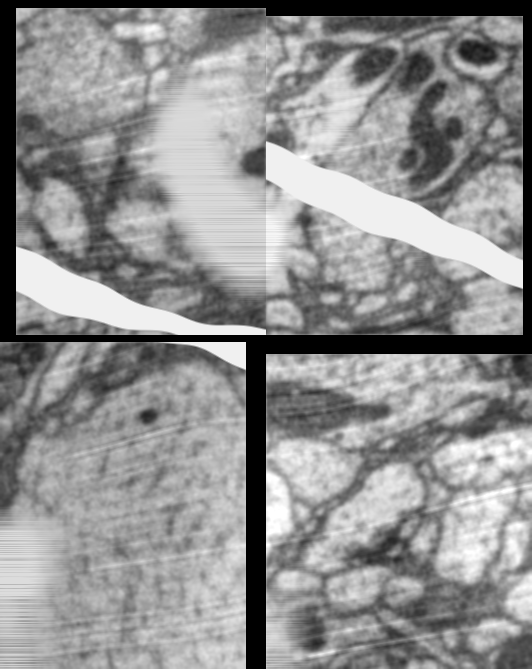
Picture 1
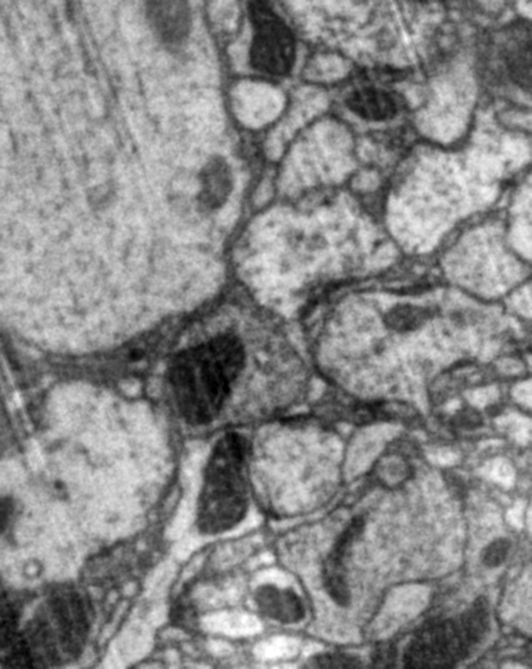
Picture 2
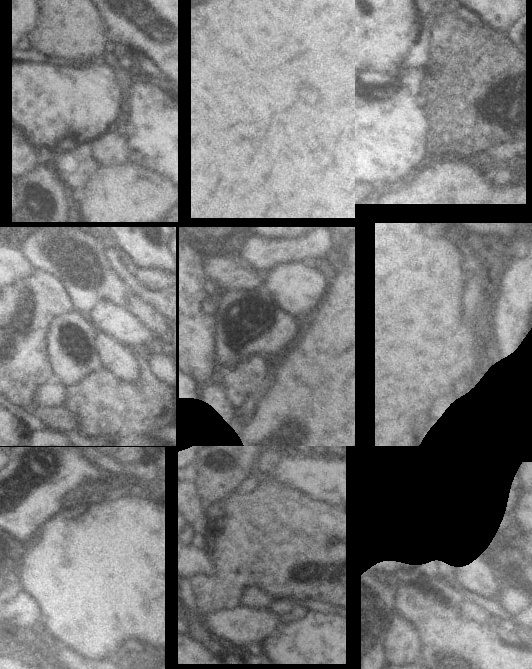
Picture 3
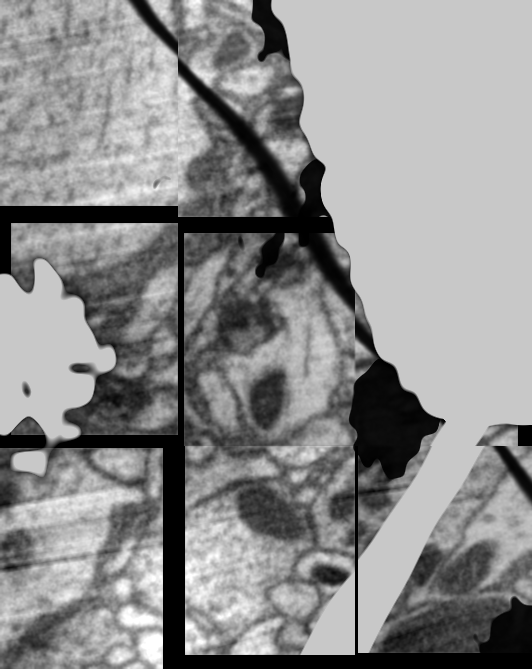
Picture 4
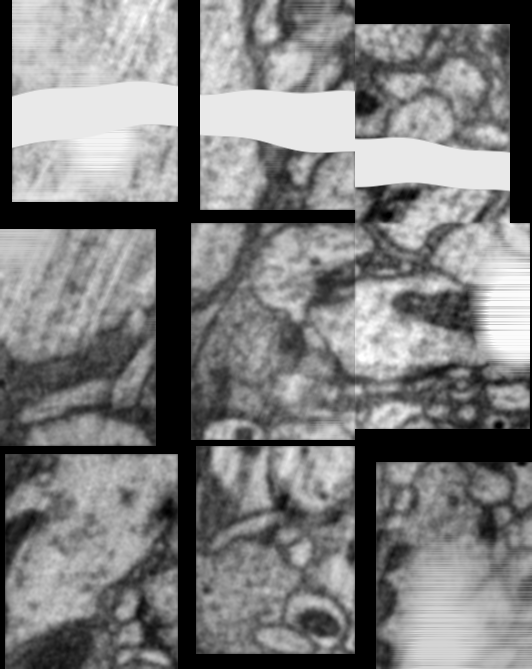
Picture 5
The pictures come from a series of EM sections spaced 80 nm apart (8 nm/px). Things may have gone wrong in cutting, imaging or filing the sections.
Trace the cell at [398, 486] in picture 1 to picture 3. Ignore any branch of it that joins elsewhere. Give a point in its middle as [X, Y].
[58, 107]

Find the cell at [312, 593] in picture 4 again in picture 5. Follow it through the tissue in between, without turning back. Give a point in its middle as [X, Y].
[281, 639]

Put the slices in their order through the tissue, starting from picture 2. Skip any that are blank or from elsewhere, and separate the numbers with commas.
2, 3, 5, 1, 4

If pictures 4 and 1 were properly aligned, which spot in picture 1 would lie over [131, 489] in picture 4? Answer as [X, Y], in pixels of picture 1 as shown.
[143, 163]

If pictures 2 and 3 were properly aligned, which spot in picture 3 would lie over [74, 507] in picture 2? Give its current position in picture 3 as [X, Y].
[156, 559]

